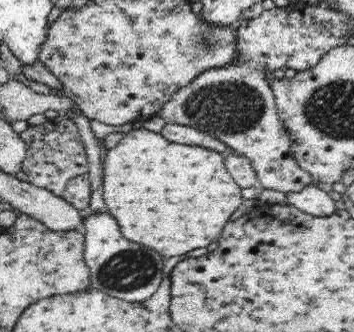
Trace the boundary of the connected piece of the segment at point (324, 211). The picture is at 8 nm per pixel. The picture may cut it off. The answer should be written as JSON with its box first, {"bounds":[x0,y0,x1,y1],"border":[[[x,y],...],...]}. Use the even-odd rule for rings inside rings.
{"bounds":[286,184,338,218],"border":[[[317,184],[304,188],[298,194],[286,194],[286,196],[287,202],[291,206],[310,216],[326,218],[338,211],[332,198],[327,192],[317,187]]]}

